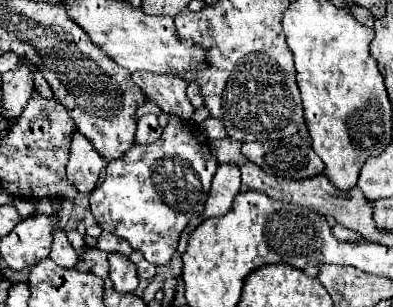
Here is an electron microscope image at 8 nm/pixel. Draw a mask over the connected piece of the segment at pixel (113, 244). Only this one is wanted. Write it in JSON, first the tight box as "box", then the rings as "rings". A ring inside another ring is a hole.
{"box":[96,232,134,256],"rings":[[[102,232],[96,248],[104,250],[104,252],[120,252],[124,256],[130,256],[134,252],[132,246],[128,246],[128,242],[124,242],[124,238],[116,238],[114,234],[108,234],[108,232]]]}

